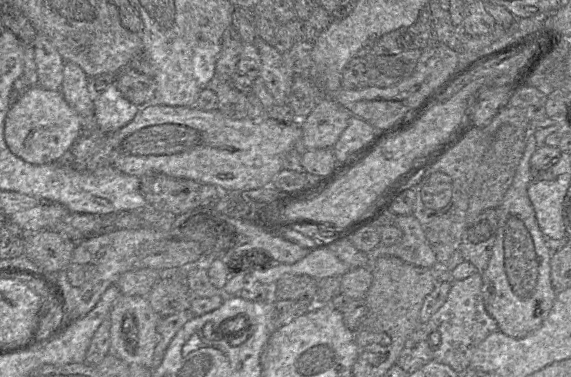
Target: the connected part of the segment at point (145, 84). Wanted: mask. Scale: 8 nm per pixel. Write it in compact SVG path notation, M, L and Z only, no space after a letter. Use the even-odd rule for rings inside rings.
M131 68L118 73L115 85L124 98L138 107L149 104L155 96L154 79Z

